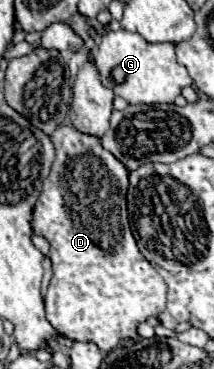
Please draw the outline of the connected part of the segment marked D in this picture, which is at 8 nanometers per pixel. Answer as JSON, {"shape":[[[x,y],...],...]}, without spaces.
{"shape":[[[59,125],[51,133],[51,141],[57,155],[31,215],[33,233],[45,237],[51,245],[49,259],[53,265],[53,279],[45,297],[47,321],[59,335],[79,343],[95,343],[101,353],[109,353],[121,345],[121,341],[135,339],[139,323],[165,311],[167,285],[155,267],[141,255],[131,233],[125,199],[129,169],[101,145],[99,137],[81,133],[69,125]]]}

